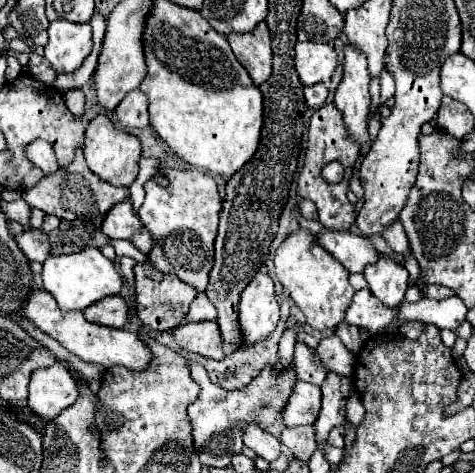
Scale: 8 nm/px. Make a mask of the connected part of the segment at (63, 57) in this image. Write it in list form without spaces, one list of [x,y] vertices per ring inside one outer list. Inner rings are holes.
[[[54,20],[48,26],[48,36],[50,40],[44,46],[44,58],[60,74],[76,70],[92,50],[90,24]]]

